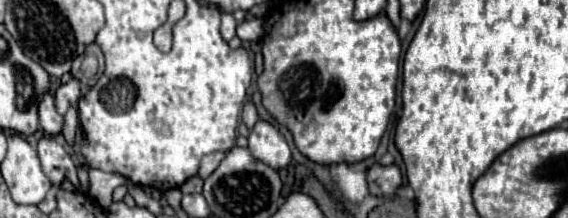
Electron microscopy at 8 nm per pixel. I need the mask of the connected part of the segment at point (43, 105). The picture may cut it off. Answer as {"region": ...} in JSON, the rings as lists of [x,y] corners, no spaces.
{"region":[[[45,92],[45,94],[43,94],[43,100],[39,102],[39,126],[41,126],[41,130],[43,130],[45,134],[49,134],[49,136],[61,132],[63,116],[59,116],[59,114],[55,112],[51,92]]]}

